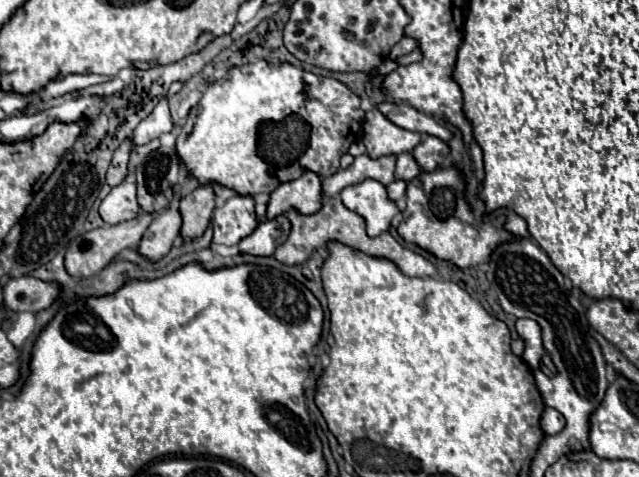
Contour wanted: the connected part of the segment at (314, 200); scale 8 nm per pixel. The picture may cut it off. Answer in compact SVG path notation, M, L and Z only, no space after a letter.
M304 171L298 179L282 183L268 203L268 219L286 213L290 207L304 215L312 215L322 207L322 179L314 171Z

